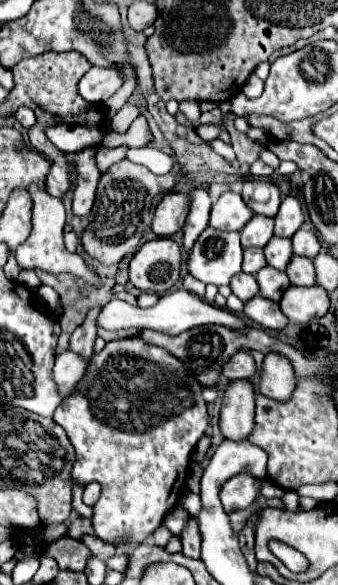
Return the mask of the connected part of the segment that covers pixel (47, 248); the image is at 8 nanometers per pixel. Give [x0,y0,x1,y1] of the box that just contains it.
[16,183,100,287]

